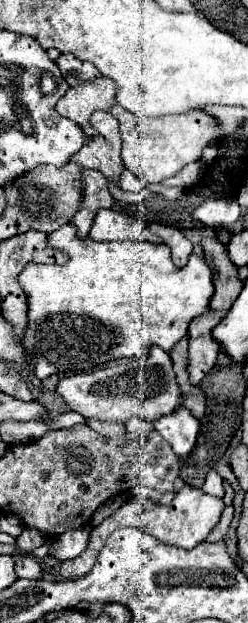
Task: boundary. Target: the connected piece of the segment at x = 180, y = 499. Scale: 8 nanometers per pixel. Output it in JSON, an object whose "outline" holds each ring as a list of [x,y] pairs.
{"outline":[[[184,486],[182,490],[176,492],[174,496],[174,502],[172,506],[164,506],[164,504],[158,504],[154,500],[150,500],[148,496],[134,496],[130,500],[126,500],[112,516],[108,516],[100,526],[96,526],[90,534],[90,544],[88,548],[84,550],[82,556],[78,558],[72,558],[72,560],[66,560],[62,562],[62,568],[60,568],[60,574],[62,578],[66,580],[74,580],[74,578],[82,578],[90,572],[90,568],[94,566],[94,560],[100,552],[100,548],[106,544],[106,538],[118,528],[118,526],[134,526],[142,532],[148,532],[152,534],[154,538],[166,542],[166,544],[172,544],[172,546],[178,546],[178,548],[184,548],[184,550],[190,550],[194,546],[198,546],[200,542],[204,542],[204,538],[208,536],[208,532],[216,526],[216,522],[220,520],[220,514],[222,514],[222,508],[224,508],[224,500],[222,498],[216,498],[216,496],[210,496],[206,492],[202,492],[200,488],[192,488],[192,486]]]}

